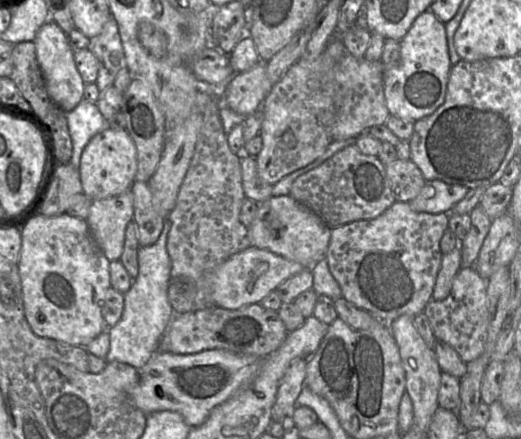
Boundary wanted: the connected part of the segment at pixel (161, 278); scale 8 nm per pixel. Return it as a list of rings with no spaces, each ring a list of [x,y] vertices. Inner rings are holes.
[[[165,219],[158,240],[150,246],[138,248],[138,275],[132,280],[130,289],[124,294],[124,310],[121,319],[115,326],[107,329],[110,348],[105,357],[106,363],[118,361],[139,370],[158,351],[159,340],[174,316],[168,299],[171,260],[166,243],[169,231],[170,222]]]

